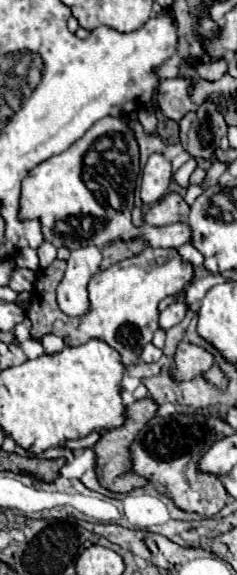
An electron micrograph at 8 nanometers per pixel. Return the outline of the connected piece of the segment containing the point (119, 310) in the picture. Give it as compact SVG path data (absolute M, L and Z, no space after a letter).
M146 247L140 255L124 259L108 267L106 271L96 273L94 279L88 283L88 311L73 318L62 315L56 303L58 273L64 273L64 269L66 263L56 259L48 269L42 269L38 273L36 291L26 311L32 321L32 339L42 341L44 335L52 333L62 337L68 347L78 347L90 339L98 339L120 353L124 367L134 365L140 359L142 347L152 341L154 331L158 329L158 303L168 295L178 295L182 287L192 281L194 275L192 265L182 261L176 249Z

